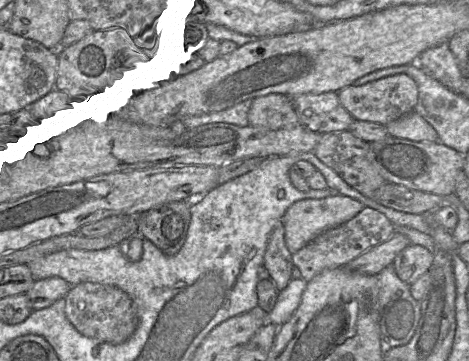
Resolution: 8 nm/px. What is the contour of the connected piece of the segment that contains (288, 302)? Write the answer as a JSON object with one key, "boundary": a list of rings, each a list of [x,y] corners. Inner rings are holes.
{"boundary":[[[291,278],[286,288],[279,291],[274,308],[267,314],[267,322],[274,323],[278,327],[287,322],[300,305],[307,283],[303,278]]]}

